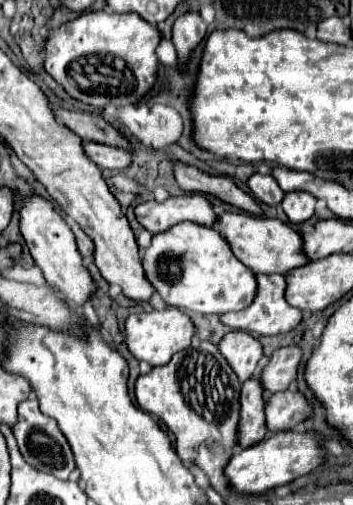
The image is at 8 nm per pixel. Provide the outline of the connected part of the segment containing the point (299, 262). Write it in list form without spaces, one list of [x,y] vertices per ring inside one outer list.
[[[225,212],[215,222],[215,228],[227,240],[231,252],[239,262],[251,268],[255,274],[287,274],[291,268],[303,266],[309,260],[303,260],[299,252],[301,234],[291,230],[277,218],[261,218],[253,214],[239,214],[239,212]]]

